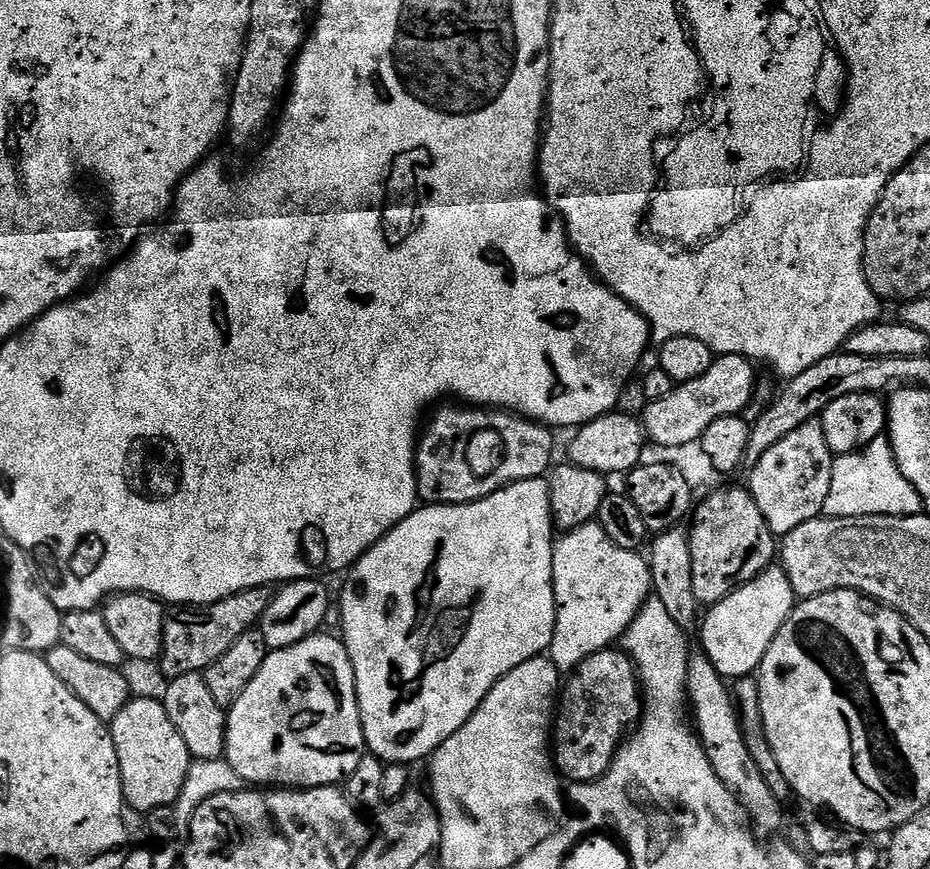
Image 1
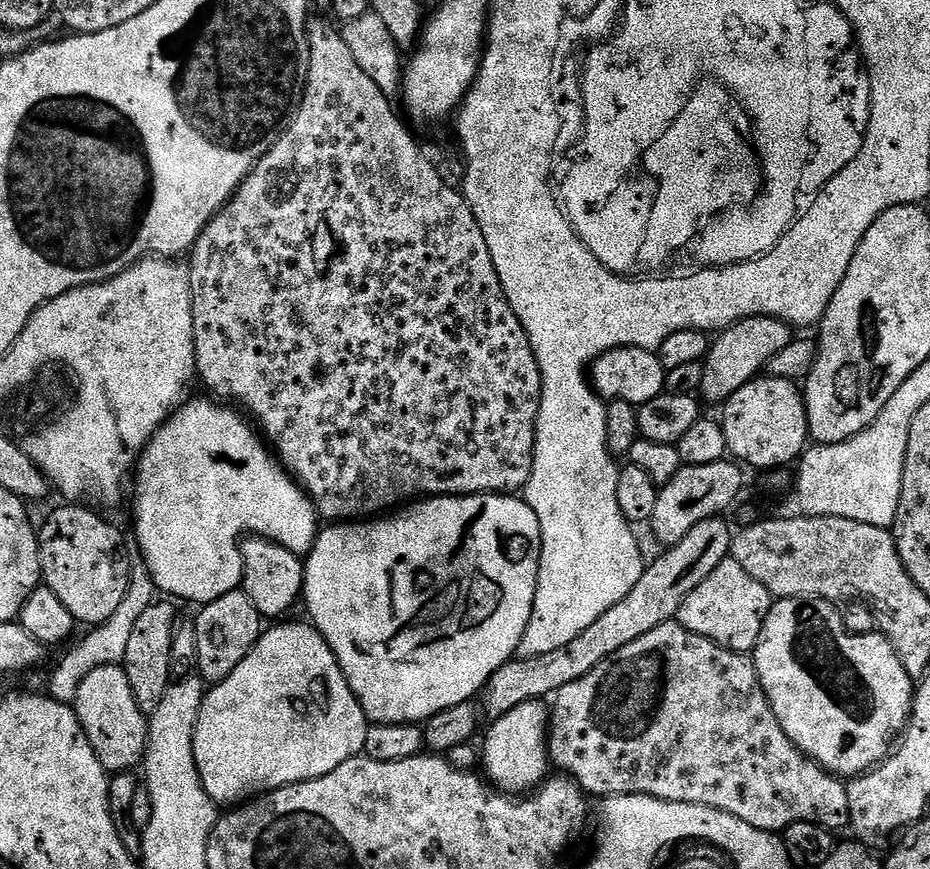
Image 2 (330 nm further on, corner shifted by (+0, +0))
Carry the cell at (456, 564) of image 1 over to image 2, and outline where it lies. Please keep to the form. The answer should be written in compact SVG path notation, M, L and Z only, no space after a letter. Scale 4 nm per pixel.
M512 494L430 496L393 511L387 518L336 522L324 527L317 531L314 546L304 560L302 599L308 607L307 619L319 630L336 655L336 661L340 664L350 690L358 698L372 724L420 724L442 710L450 710L450 706L458 706L479 697L490 677L519 653L530 614L534 610L538 567L538 525L534 510L530 510L527 500Z

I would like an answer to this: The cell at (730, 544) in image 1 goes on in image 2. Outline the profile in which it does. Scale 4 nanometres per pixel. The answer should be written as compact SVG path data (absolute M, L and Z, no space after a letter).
M729 558L682 602L676 620L690 630L690 634L698 634L731 652L748 654L756 647L758 634L762 634L766 614L770 614L773 603L772 591L762 586L758 578L752 578L737 560Z

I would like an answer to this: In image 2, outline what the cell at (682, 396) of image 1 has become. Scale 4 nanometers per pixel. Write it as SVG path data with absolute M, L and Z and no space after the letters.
M751 316L745 320L739 320L737 324L731 324L717 336L720 337L717 340L715 337L711 341L708 355L702 361L704 373L700 392L705 401L713 400L717 406L720 406L742 386L746 386L751 380L759 377L767 369L770 358L774 358L778 350L790 346L794 332L789 324L778 318Z

